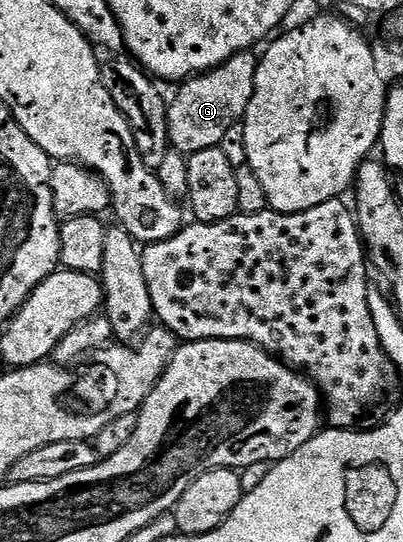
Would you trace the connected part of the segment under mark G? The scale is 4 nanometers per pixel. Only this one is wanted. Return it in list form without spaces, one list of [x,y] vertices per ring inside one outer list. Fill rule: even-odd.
[[[247,51],[232,55],[218,69],[209,69],[177,86],[178,94],[169,98],[166,106],[168,139],[173,152],[189,155],[196,151],[219,148],[228,127],[239,124],[248,111],[248,103],[256,87],[256,71],[260,57]]]

